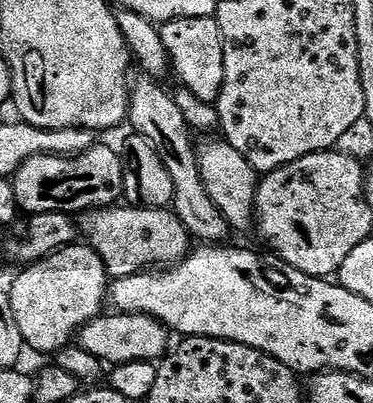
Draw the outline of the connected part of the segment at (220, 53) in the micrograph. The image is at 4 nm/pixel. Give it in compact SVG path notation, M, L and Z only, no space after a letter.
M177 18L165 23L161 31L173 73L178 73L177 81L200 96L200 100L217 103L224 84L224 44L217 21L214 18Z

